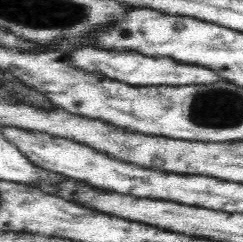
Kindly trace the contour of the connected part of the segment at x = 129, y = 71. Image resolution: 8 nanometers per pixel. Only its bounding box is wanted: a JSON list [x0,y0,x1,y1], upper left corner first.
[70,43,221,87]

